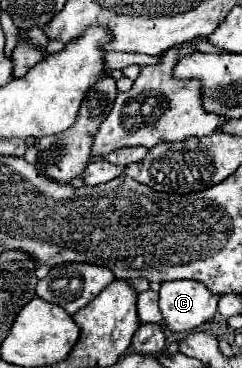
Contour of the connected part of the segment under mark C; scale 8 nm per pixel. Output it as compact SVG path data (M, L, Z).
M164 281L160 287L160 311L168 329L190 331L216 315L218 295L200 281Z

